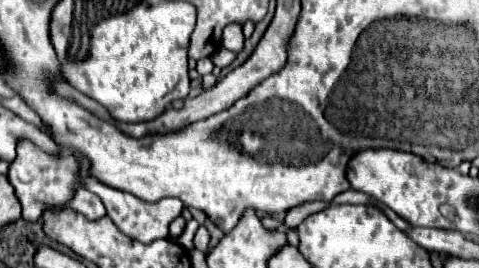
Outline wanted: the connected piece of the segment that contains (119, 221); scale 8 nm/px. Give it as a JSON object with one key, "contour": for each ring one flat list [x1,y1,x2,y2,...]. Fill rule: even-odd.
{"contour":[[84,175,84,187,86,187,88,191,96,193,96,195,102,199,102,203,104,203,104,207,106,207,106,213,108,213,108,217,116,223,116,227,118,227,122,233,126,233,128,237,132,237,132,239,136,239,136,241,140,241,140,243,152,243,154,239,164,239,164,237,168,237,168,225,170,225,184,209,184,205,180,199,164,198,160,199,158,203,146,203,146,201,140,201,138,197,134,197,134,195,130,195,130,193,120,193,120,191,116,191,116,189,110,189,110,187,102,185,100,181,96,181,94,177,88,177,88,175]]}

